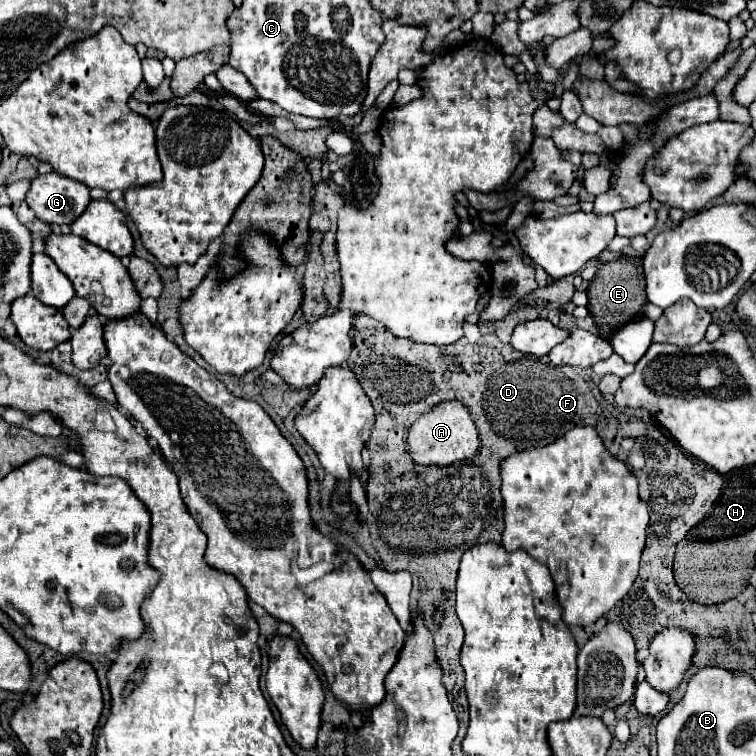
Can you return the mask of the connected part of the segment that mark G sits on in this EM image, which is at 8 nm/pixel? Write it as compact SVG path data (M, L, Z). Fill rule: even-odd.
M47 173L31 181L25 201L41 221L69 225L85 211L91 195L87 185L59 173Z

